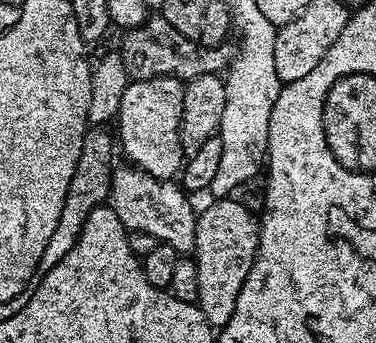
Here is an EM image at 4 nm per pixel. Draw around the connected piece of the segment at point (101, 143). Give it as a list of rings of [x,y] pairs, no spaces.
[[[103,126],[88,127],[83,135],[81,142],[81,158],[77,158],[77,170],[69,182],[69,190],[65,198],[65,206],[61,206],[61,218],[57,218],[57,230],[53,230],[53,235],[49,238],[49,246],[45,246],[45,254],[41,254],[39,263],[39,272],[48,272],[77,242],[81,230],[85,226],[85,218],[94,208],[100,207],[111,195],[111,173],[113,163],[111,164],[111,155],[117,152],[117,144],[107,133],[108,129]]]

